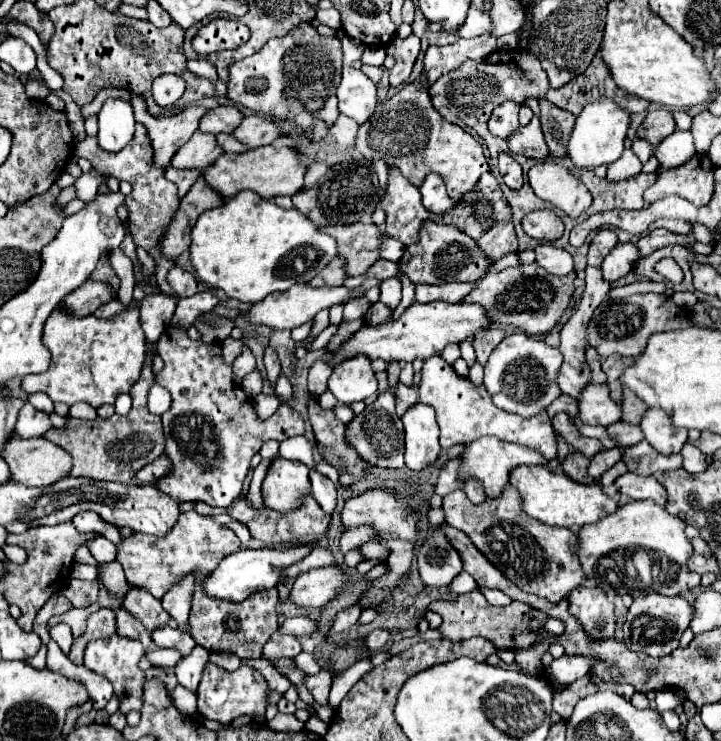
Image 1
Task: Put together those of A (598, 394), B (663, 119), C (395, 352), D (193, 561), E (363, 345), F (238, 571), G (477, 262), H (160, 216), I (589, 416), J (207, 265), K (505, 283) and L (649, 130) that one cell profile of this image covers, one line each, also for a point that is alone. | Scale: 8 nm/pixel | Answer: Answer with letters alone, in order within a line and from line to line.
A I
B L
C E
D
F
G
H
J
K

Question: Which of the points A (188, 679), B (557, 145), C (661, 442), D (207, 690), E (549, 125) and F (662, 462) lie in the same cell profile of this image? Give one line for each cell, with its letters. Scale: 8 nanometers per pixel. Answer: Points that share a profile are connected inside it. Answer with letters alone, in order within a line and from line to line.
A
B E
C
D
F

